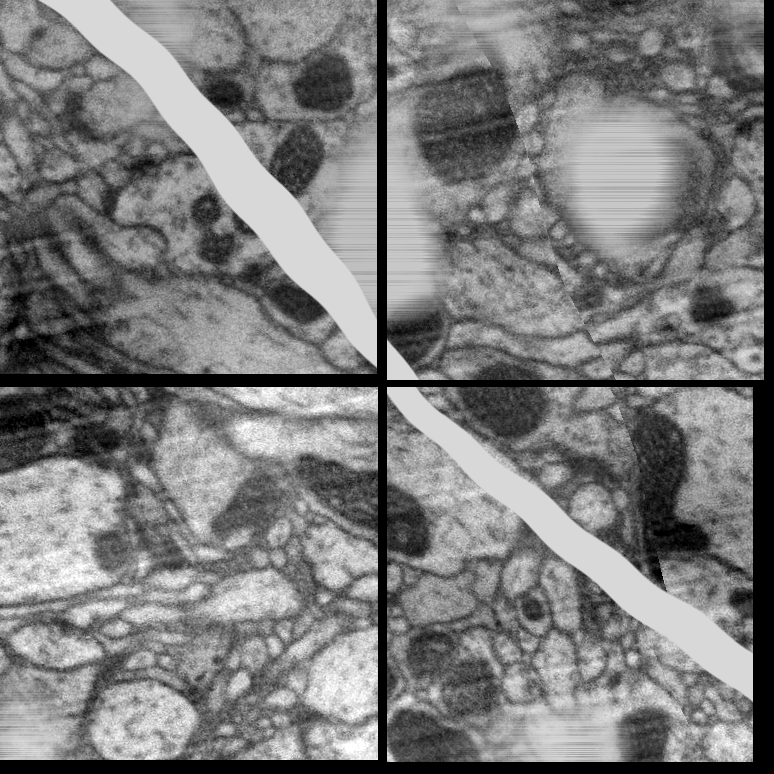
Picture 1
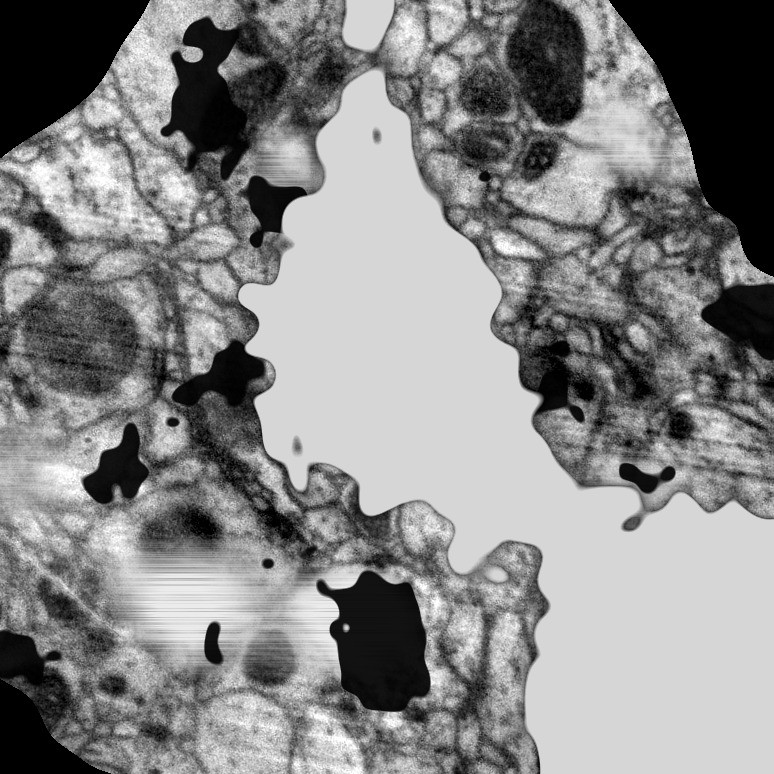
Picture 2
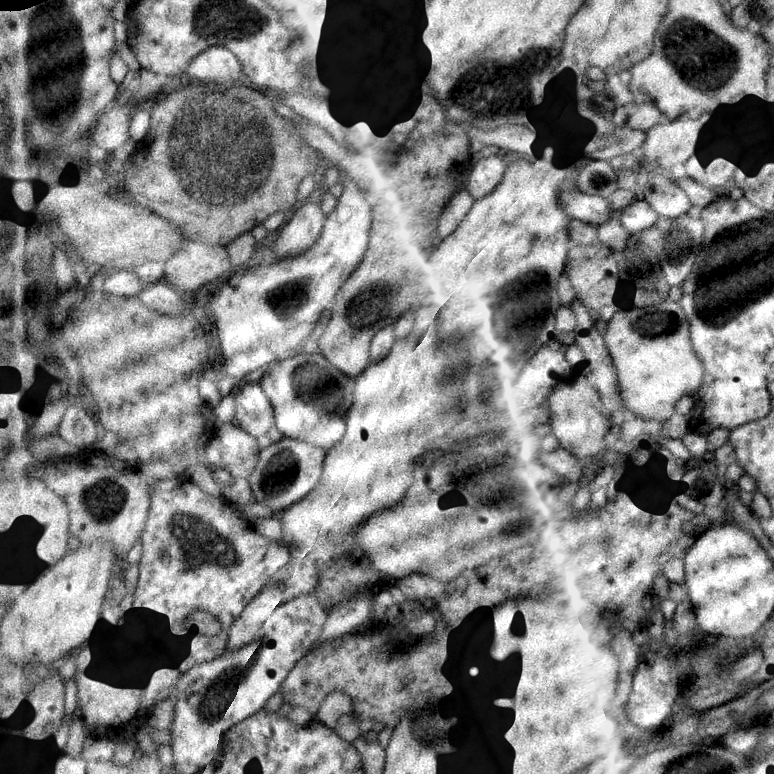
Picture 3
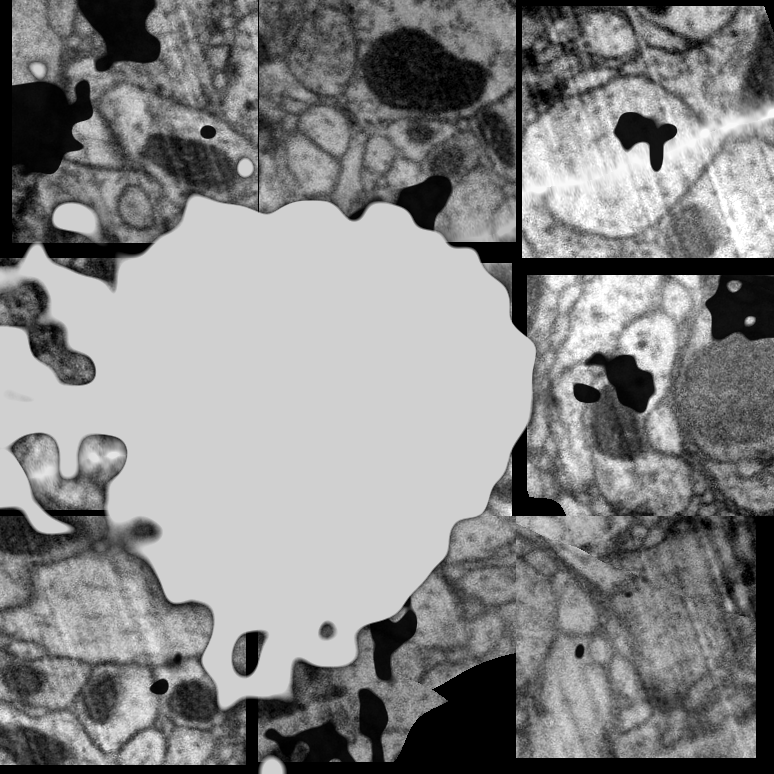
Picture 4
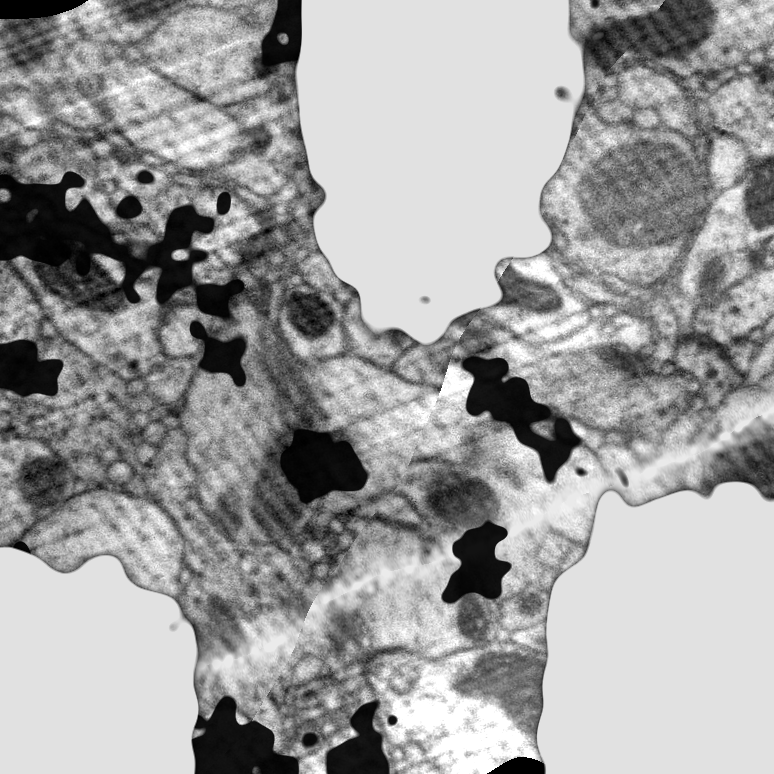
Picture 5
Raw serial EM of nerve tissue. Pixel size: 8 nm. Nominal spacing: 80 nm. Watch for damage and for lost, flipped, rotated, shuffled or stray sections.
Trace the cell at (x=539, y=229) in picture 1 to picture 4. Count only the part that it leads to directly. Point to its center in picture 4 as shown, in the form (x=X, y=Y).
(x=576, y=613)

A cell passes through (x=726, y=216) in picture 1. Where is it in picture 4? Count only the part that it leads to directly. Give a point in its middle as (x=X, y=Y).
(x=665, y=430)

